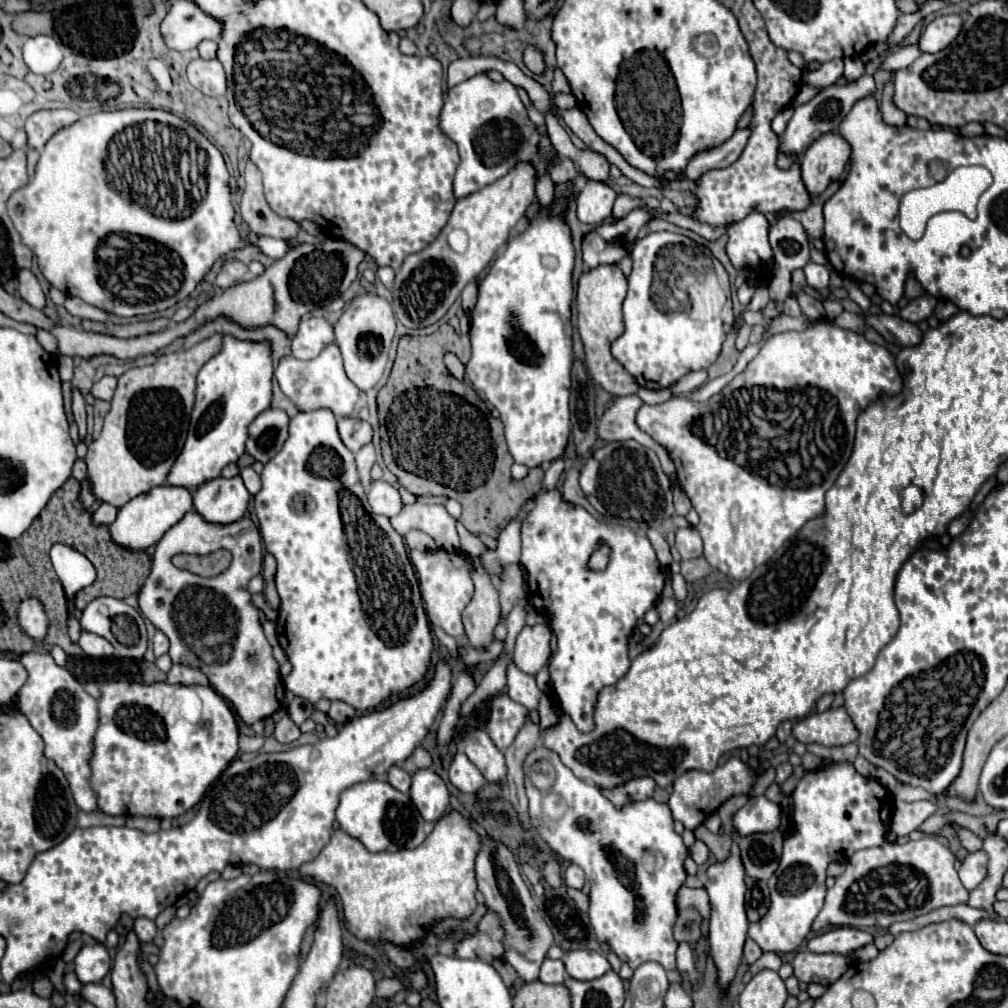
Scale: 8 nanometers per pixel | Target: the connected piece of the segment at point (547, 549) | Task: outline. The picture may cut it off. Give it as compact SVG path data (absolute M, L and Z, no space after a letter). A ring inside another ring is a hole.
M548 490L548 492L542 492L538 498L536 498L536 506L528 512L528 516L524 518L522 522L522 560L520 560L522 568L526 570L526 580L530 584L532 590L538 592L538 596L542 598L542 604L544 604L544 610L548 612L550 616L550 622L552 622L552 630L558 638L558 646L556 646L556 652L550 656L550 662L548 662L548 672L550 672L550 680L552 680L552 690L556 692L558 700L560 700L560 710L568 710L572 722L578 726L578 730L592 730L592 706L596 704L596 694L604 688L604 686L610 686L612 682L618 682L626 672L628 672L628 666L630 666L630 658L628 658L628 636L632 634L636 622L658 602L660 594L662 594L662 588L664 588L664 572L662 572L662 566L656 558L656 552L650 544L650 540L646 536L638 536L634 534L632 530L620 526L620 524L602 524L598 522L592 514L588 514L582 506L572 506L568 502L564 502L560 498L560 492L558 490ZM600 546L608 546L610 548L610 560L608 560L608 566L606 570L602 572L594 572L590 568L586 568L586 550L598 550Z

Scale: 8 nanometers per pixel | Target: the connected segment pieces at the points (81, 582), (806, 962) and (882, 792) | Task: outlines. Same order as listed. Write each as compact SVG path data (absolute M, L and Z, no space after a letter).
M56 544L52 546L50 556L68 600L74 600L76 592L80 592L82 588L90 586L96 580L96 570L92 562L84 558L84 554L72 550L70 546Z
M798 952L794 962L794 976L800 982L816 982L822 986L830 986L836 982L844 970L848 970L848 958L842 954L814 954L814 952Z
M834 762L826 768L818 768L812 772L806 772L794 792L792 792L792 832L784 840L784 852L780 858L778 870L772 874L768 880L770 888L770 910L768 914L756 922L750 924L748 936L764 950L764 952L792 952L796 950L802 940L808 936L814 918L824 906L824 896L826 896L826 868L830 862L846 862L846 856L864 850L864 848L874 848L886 844L886 834L890 828L890 818L892 818L892 808L894 808L894 798L892 794L874 778L866 778L856 772L852 762Z

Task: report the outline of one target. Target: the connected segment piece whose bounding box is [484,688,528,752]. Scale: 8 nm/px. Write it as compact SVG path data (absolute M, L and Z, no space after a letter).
M502 688L490 698L490 714L484 726L492 742L504 752L514 742L516 734L526 724L526 720L528 710L522 704L510 700L506 688Z

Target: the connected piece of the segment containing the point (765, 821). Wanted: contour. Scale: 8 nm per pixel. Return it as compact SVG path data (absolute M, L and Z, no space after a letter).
M750 796L748 802L734 816L734 830L738 836L776 830L780 824L780 806L766 796Z

